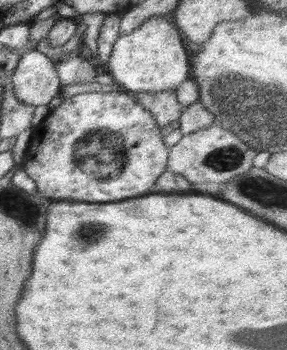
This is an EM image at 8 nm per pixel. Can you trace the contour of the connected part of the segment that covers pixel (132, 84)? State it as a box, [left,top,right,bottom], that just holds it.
[104,16,191,94]

